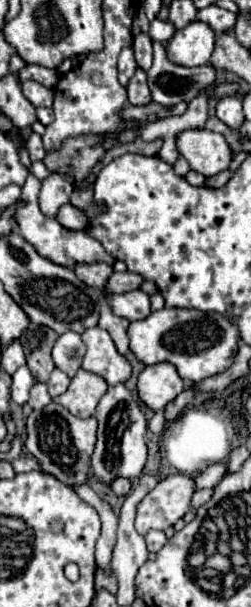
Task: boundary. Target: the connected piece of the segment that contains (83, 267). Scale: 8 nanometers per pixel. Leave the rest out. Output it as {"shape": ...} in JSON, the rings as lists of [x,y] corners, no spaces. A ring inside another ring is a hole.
{"shape":[[[77,263],[73,271],[85,285],[91,285],[95,289],[103,289],[107,277],[111,275],[111,267],[107,263]]]}

